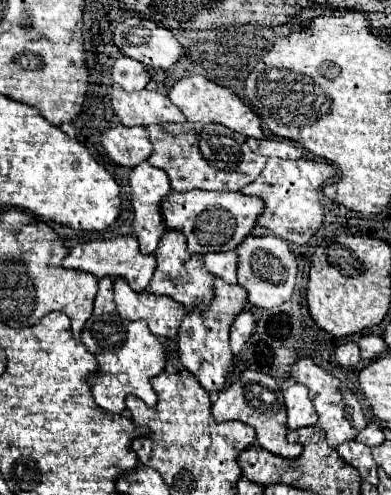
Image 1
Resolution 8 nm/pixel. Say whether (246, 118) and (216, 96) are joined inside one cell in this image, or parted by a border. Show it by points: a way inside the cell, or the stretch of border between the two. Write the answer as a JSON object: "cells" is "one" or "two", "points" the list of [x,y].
{"cells":"one","points":[[240,121]]}

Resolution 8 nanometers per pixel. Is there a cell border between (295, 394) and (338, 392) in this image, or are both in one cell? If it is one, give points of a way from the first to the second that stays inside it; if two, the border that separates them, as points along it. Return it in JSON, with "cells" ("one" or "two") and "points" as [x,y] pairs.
{"cells":"two","points":[[289,383],[300,382],[306,386],[309,398],[318,414],[317,425]]}

